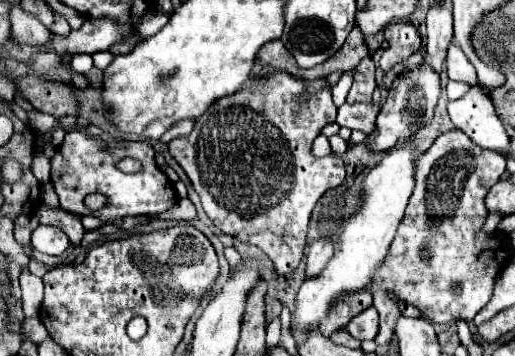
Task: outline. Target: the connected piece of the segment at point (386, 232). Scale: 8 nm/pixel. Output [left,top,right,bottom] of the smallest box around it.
[296,144,418,334]

